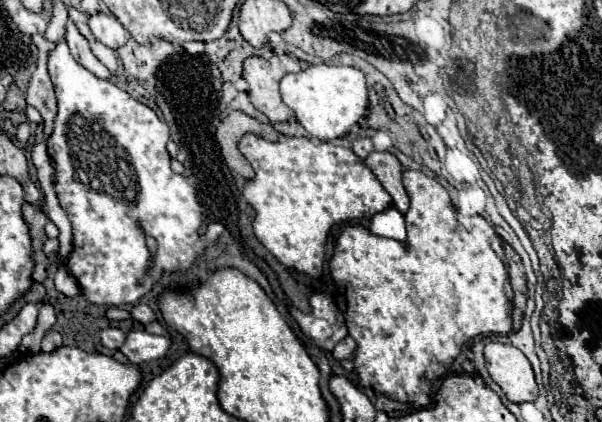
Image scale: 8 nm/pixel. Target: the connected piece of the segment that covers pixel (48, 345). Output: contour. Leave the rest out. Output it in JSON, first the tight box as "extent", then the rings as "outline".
{"extent":[42,331,62,351],"outline":[[[48,331],[46,335],[44,335],[44,339],[42,339],[42,351],[54,351],[56,347],[62,347],[62,335],[58,333],[58,331]]]}

